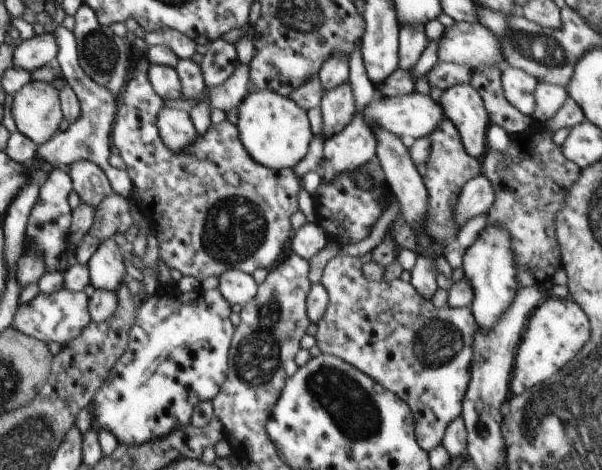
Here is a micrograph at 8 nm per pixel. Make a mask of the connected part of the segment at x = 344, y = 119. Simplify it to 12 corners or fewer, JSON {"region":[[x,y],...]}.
{"region":[[350,83],[324,91],[322,133],[342,132],[354,118]]}

